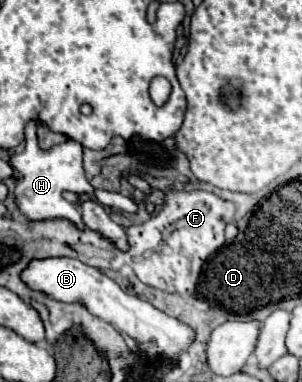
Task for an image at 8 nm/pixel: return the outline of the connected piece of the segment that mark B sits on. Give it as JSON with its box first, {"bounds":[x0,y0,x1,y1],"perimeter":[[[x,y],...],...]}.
{"bounds":[20,257,194,362],"perimeter":[[[70,257],[32,259],[28,267],[22,269],[20,279],[26,283],[26,287],[44,293],[50,299],[84,305],[92,315],[114,325],[114,329],[120,331],[120,335],[129,347],[142,349],[141,353],[149,362],[164,361],[166,357],[178,359],[182,351],[194,341],[194,331],[188,325],[164,315],[148,301],[124,293],[110,277],[106,277],[96,267],[90,267],[78,259],[70,259]]]}

